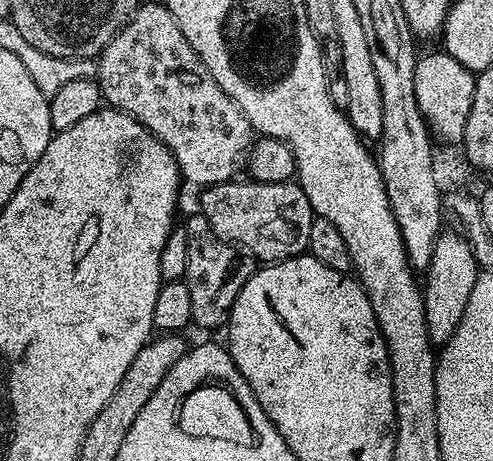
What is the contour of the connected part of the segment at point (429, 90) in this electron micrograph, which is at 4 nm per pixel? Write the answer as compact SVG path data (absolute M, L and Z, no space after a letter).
M446 52L417 57L414 68L414 96L422 102L421 110L428 112L424 120L431 133L444 142L463 143L466 120L470 120L470 106L474 104L476 74L467 70L454 56Z

